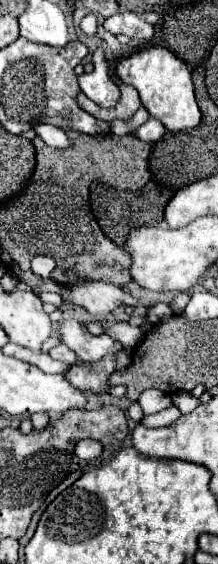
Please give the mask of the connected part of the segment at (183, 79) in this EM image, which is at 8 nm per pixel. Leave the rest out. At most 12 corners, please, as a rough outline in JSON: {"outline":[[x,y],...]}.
{"outline":[[168,49],[122,57],[116,75],[168,131],[198,127],[190,69]]}

